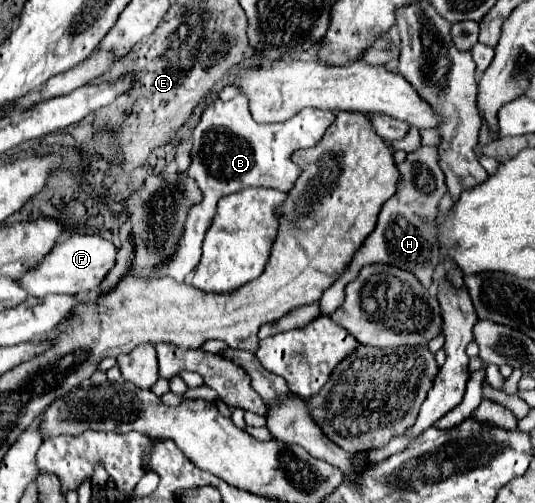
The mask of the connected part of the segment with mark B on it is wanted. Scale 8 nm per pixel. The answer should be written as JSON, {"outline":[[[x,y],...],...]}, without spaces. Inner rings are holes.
{"outline":[[[236,96],[228,102],[216,100],[212,102],[202,118],[200,124],[194,128],[194,144],[192,144],[192,164],[188,174],[198,182],[200,190],[204,192],[204,200],[190,208],[190,216],[186,220],[186,230],[182,242],[178,244],[178,252],[174,260],[168,260],[162,268],[154,270],[154,276],[170,276],[184,282],[186,274],[194,270],[202,254],[202,240],[206,230],[212,224],[216,204],[222,196],[240,192],[248,186],[266,186],[276,188],[282,192],[290,192],[296,178],[302,174],[302,168],[292,162],[292,154],[302,148],[312,148],[320,142],[328,126],[334,122],[334,114],[316,108],[304,108],[296,116],[274,122],[274,124],[258,124],[250,116],[248,98]]]}

